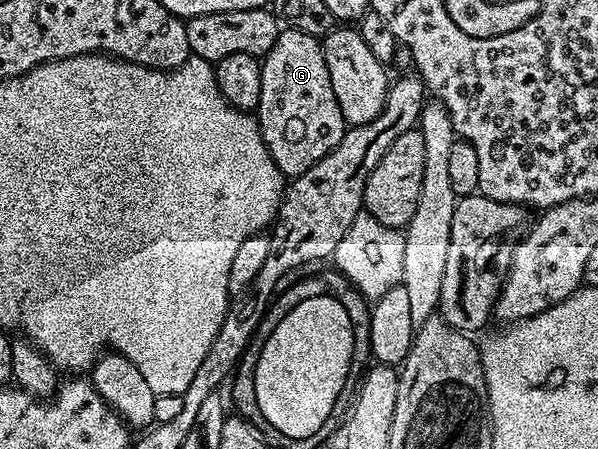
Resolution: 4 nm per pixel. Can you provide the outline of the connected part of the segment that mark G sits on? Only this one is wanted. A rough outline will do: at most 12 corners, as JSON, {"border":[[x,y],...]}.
{"border":[[281,29],[255,113],[294,179],[346,129],[321,39]]}

